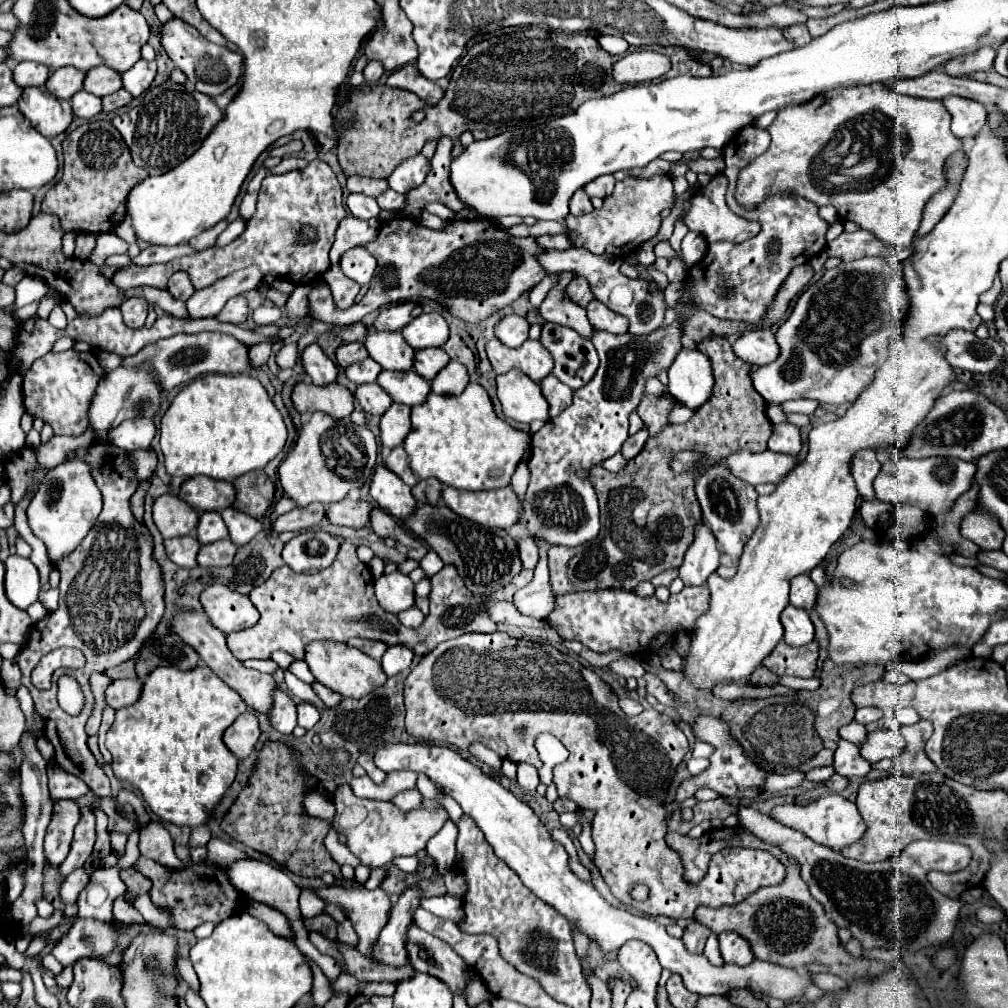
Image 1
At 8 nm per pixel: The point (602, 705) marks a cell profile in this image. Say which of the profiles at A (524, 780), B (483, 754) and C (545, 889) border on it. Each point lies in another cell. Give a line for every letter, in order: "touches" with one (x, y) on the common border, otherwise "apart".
A: touches (528, 763)
B: touches (485, 745)
C: touches (440, 744)

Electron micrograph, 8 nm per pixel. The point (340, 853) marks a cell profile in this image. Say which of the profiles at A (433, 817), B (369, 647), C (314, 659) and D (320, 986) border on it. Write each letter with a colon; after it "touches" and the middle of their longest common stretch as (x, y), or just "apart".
A: touches (353, 853)
B: apart
C: apart
D: apart

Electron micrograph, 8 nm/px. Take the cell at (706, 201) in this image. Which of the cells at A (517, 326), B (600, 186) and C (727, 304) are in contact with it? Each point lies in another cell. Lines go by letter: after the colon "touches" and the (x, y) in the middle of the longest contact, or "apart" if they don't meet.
A: apart
B: apart
C: touches (744, 218)

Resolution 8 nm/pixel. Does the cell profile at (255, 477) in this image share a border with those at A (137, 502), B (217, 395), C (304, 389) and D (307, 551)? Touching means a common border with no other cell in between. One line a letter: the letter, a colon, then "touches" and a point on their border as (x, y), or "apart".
A: apart
B: touches (246, 473)
C: apart
D: apart

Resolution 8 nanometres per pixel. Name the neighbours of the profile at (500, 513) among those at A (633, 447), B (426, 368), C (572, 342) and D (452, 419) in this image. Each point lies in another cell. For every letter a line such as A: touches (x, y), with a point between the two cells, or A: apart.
A: apart
B: apart
C: apart
D: touches (475, 490)

